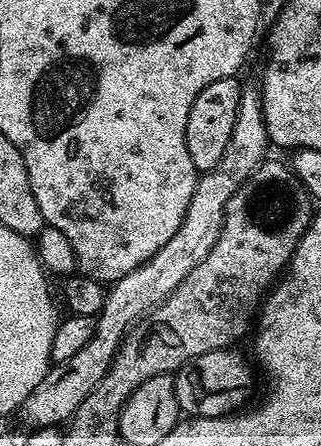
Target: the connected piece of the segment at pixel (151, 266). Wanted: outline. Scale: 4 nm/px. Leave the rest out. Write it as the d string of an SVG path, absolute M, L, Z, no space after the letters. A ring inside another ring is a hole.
M244 88L239 94L237 123L233 123L229 147L225 147L225 155L219 166L196 180L193 199L185 211L181 227L177 227L173 239L169 239L169 243L165 243L161 251L157 251L145 264L129 271L129 275L107 289L105 303L98 317L94 318L93 339L89 339L89 343L85 343L85 347L81 347L77 355L65 359L65 363L52 364L46 375L32 384L31 393L23 398L23 404L17 410L17 417L24 421L24 426L59 427L71 420L77 407L81 407L81 403L89 399L89 391L93 391L93 387L97 387L97 383L101 383L101 379L109 371L127 330L170 295L182 283L185 275L189 275L189 271L209 255L213 243L217 243L221 235L225 207L233 191L237 191L239 184L268 156L267 149L269 150L269 138L260 90Z

